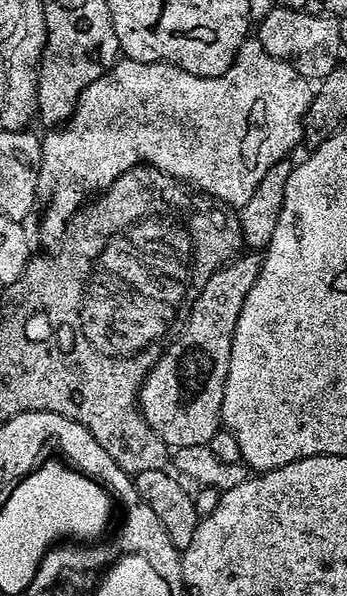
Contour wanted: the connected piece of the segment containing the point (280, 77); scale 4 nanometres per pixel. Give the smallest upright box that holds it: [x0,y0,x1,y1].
[37,37,314,245]

